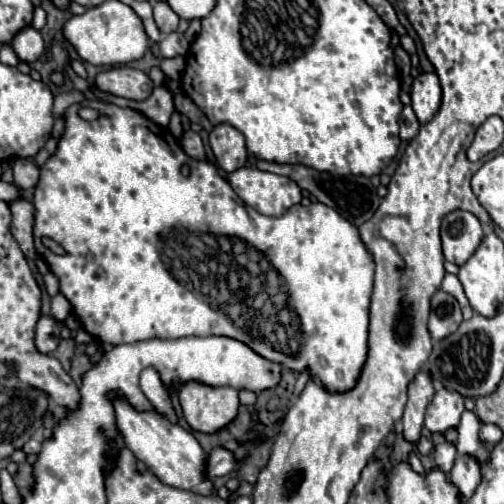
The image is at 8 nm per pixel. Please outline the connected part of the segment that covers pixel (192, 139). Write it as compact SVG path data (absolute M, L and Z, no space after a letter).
M187 131L181 139L181 145L183 145L183 151L193 157L193 159L205 159L205 149L203 149L203 141L199 137L199 133L195 131Z

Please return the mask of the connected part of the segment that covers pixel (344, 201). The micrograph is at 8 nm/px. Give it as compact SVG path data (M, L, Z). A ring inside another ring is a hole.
M259 161L257 167L263 169L263 171L271 171L271 173L277 173L277 175L291 177L301 189L315 195L319 203L323 203L327 207L333 207L343 219L347 219L355 227L369 221L373 217L375 209L379 207L379 201L381 201L375 187L371 185L371 181L367 177L335 177L335 175L315 171L315 169L305 167L305 165L279 165L279 163L269 163L269 161Z

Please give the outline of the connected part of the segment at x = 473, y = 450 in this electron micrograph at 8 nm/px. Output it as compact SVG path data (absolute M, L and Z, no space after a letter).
M465 411L461 415L461 423L457 427L459 431L459 439L457 439L457 453L467 453L467 455L473 455L477 457L477 461L481 465L485 465L487 457L489 457L489 451L481 445L479 441L479 429L481 429L481 421L475 417L473 411Z

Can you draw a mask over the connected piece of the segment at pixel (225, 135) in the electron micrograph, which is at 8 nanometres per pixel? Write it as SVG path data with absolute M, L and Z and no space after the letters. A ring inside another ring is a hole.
M217 125L209 135L211 149L215 153L217 165L225 173L233 173L247 163L245 137L231 125Z

